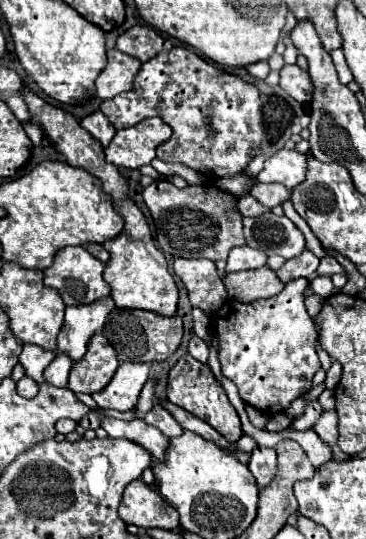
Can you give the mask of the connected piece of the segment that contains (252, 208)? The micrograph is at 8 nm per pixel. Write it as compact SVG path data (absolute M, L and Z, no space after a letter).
M243 195L243 197L237 201L237 209L239 209L239 213L245 215L245 217L257 217L257 215L269 211L269 209L265 209L261 203L257 203L251 195Z

